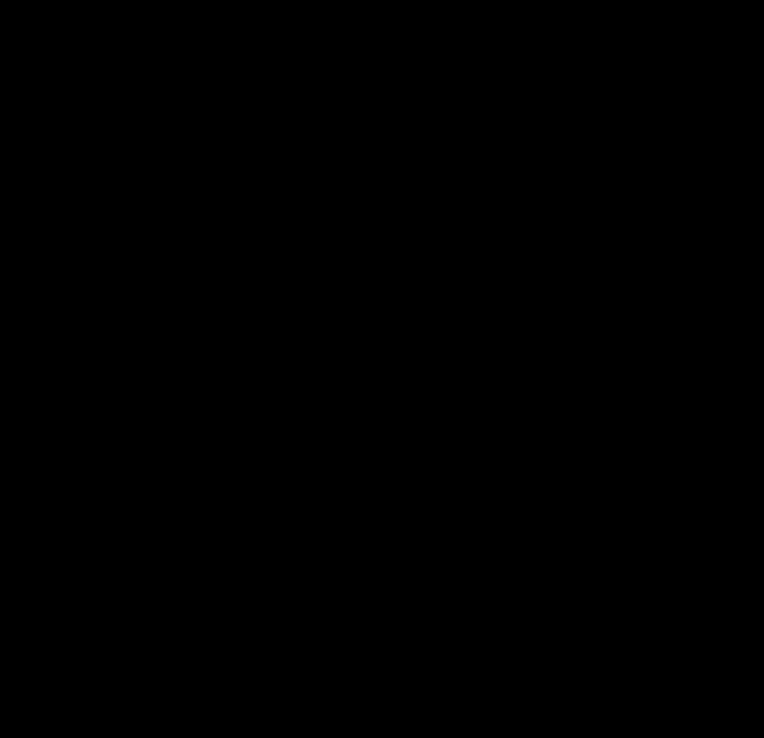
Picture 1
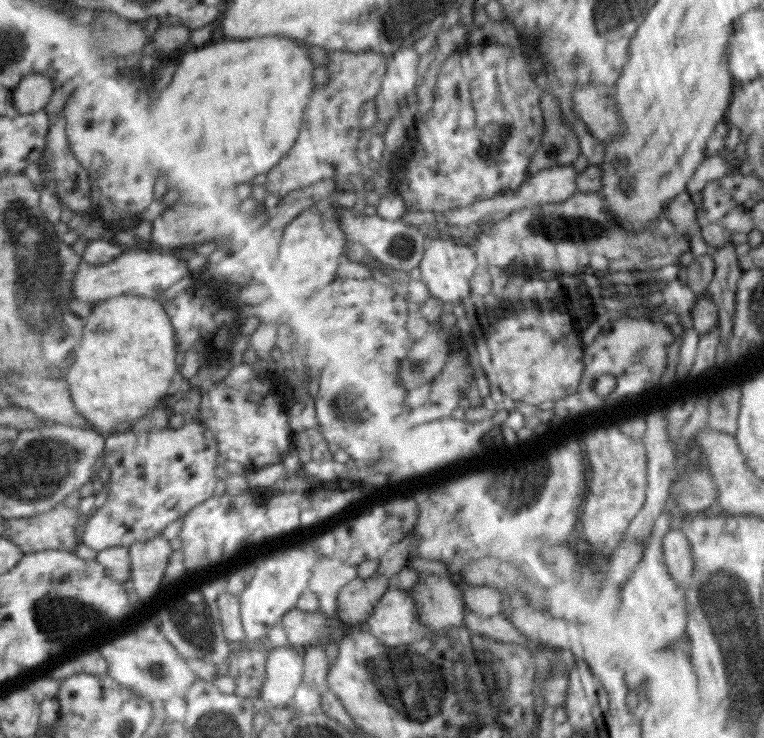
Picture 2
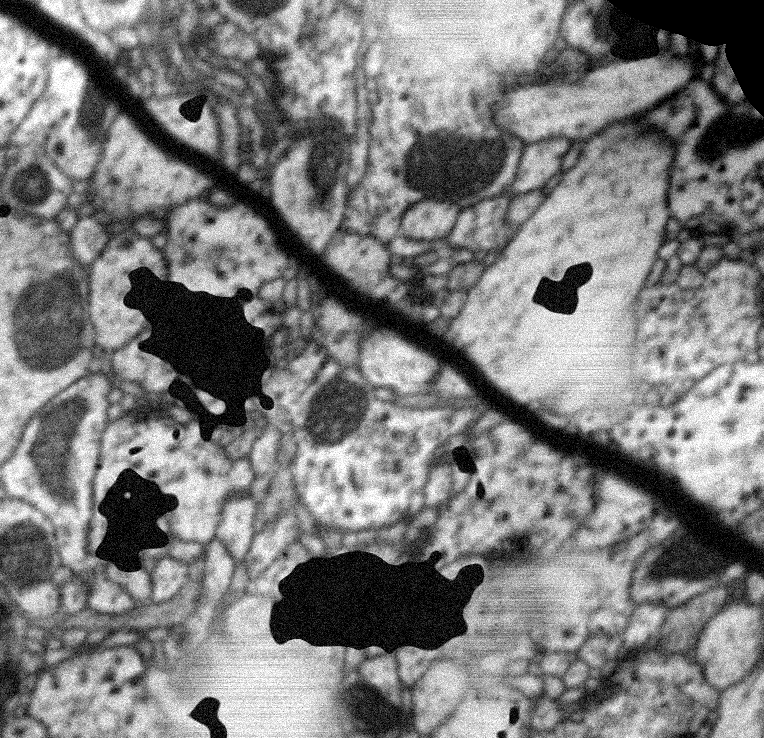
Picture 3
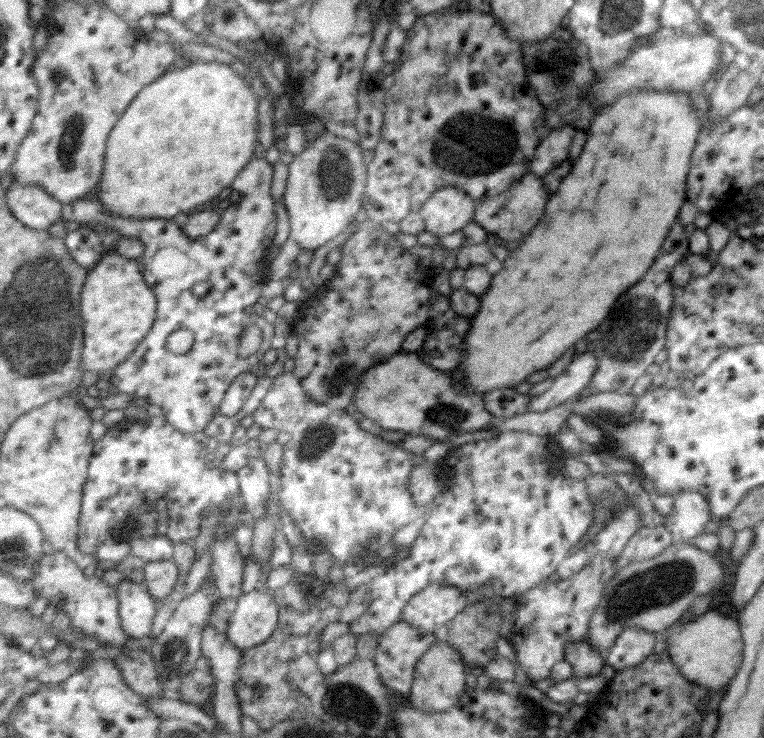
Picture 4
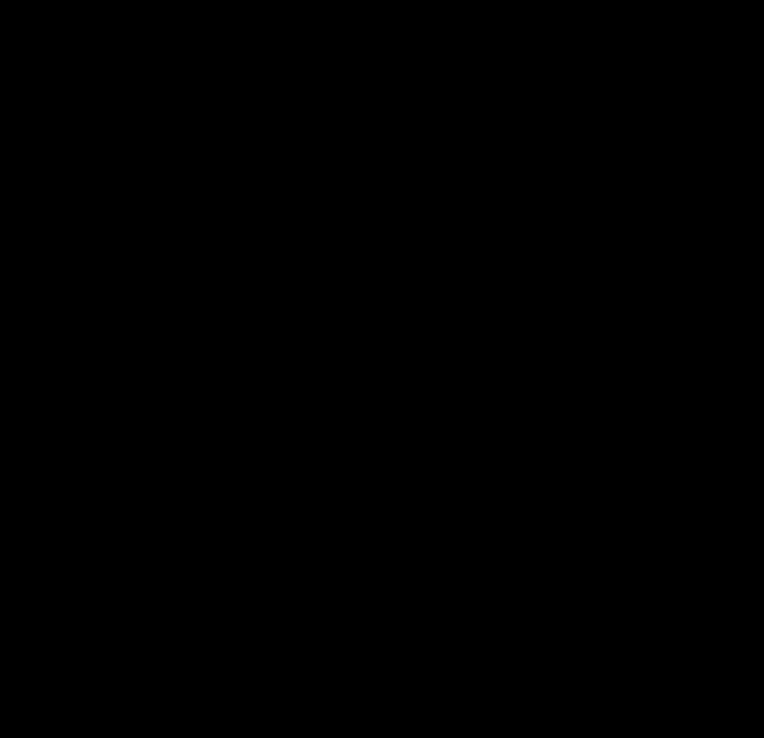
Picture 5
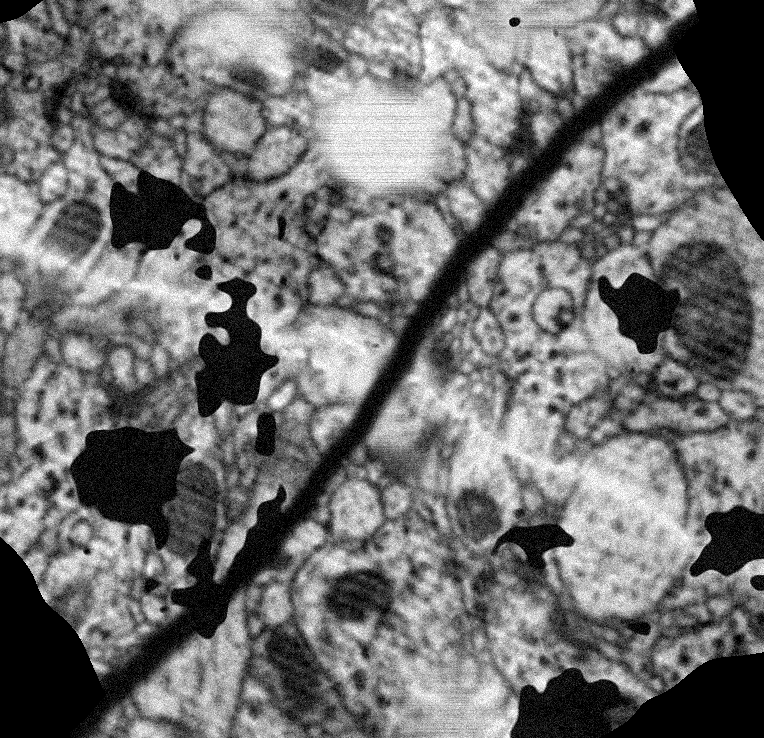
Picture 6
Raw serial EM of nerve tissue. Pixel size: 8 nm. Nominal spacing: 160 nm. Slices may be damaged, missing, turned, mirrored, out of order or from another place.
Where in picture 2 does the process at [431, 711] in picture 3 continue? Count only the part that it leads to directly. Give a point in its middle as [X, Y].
[440, 603]

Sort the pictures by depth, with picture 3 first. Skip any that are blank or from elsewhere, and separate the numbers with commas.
3, 4, 6, 2

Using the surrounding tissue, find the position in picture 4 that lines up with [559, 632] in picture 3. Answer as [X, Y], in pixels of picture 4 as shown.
[547, 649]

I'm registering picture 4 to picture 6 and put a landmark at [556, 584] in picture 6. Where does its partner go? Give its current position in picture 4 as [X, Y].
[284, 105]

